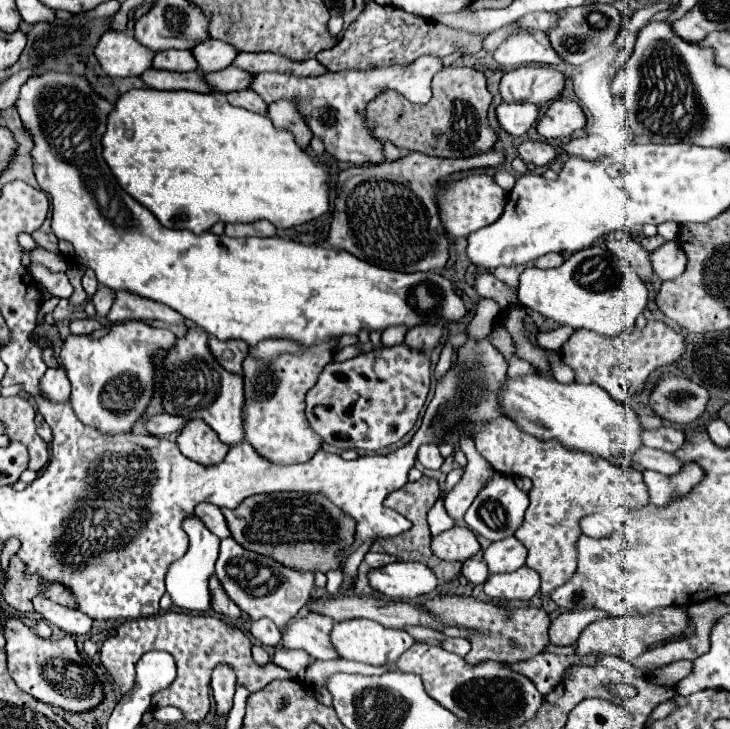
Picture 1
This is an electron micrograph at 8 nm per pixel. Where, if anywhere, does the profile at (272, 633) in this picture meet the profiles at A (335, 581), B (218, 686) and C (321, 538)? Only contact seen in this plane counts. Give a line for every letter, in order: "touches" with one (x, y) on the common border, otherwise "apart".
A: apart
B: apart
C: apart

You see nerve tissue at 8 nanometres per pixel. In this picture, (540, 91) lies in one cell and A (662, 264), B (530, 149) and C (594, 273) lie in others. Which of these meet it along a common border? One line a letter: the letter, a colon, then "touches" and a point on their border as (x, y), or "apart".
A: apart
B: apart
C: apart

